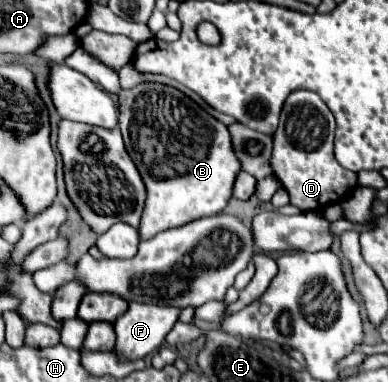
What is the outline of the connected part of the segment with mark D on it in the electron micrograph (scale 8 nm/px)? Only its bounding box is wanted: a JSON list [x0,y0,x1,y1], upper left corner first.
[273,90,357,212]

